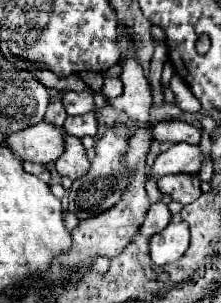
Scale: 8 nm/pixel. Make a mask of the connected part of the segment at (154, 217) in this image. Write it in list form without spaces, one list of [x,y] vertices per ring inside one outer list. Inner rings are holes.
[[[155,202],[155,204],[149,206],[149,210],[145,214],[145,222],[139,226],[137,234],[143,236],[143,238],[151,238],[153,234],[161,232],[169,222],[171,222],[171,214],[169,214],[167,204]]]

